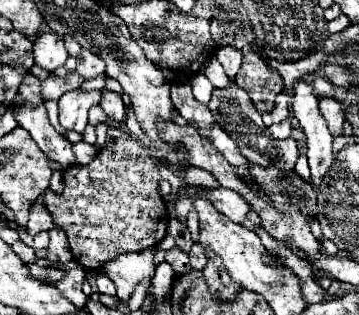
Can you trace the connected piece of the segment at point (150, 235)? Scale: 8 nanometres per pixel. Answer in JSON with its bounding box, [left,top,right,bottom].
[44,126,168,270]

